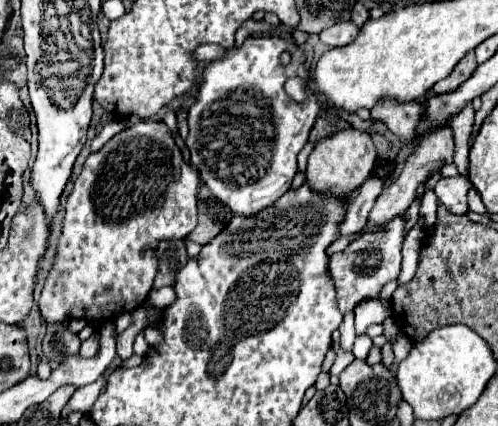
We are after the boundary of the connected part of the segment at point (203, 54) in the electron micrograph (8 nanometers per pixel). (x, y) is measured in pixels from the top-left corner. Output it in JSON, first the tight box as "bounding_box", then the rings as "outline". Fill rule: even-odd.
{"bounding_box":[192,44,224,62],"outline":[[[202,44],[202,46],[196,46],[192,56],[194,60],[198,62],[208,62],[208,60],[216,60],[216,58],[222,58],[224,56],[224,48],[222,46],[216,46],[216,44]]]}

